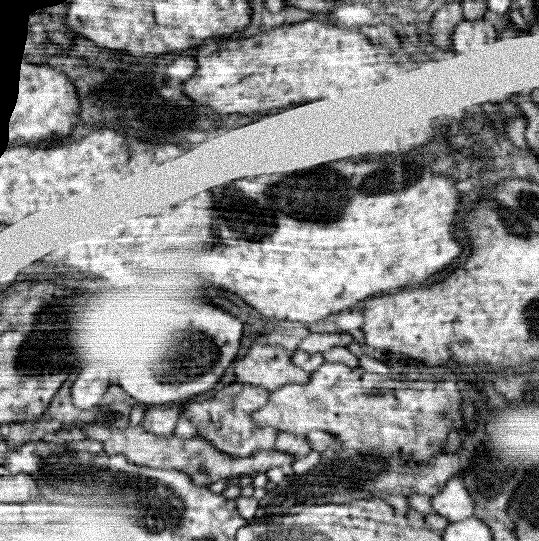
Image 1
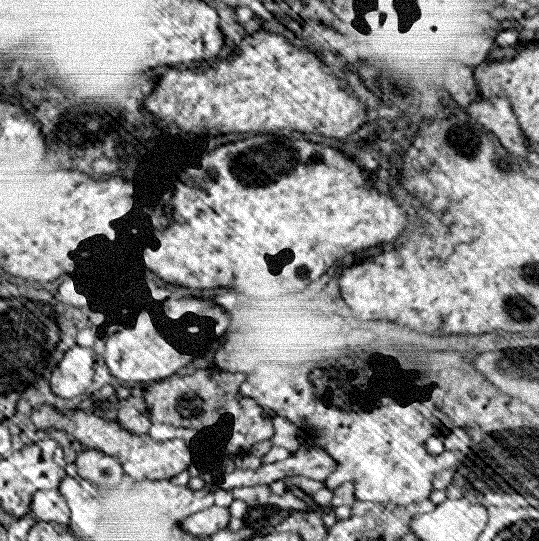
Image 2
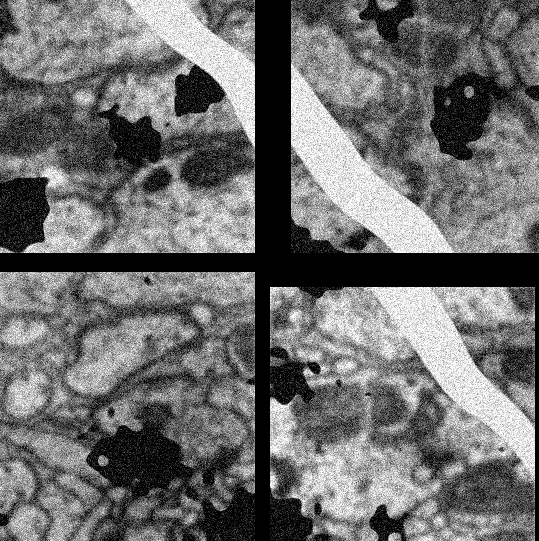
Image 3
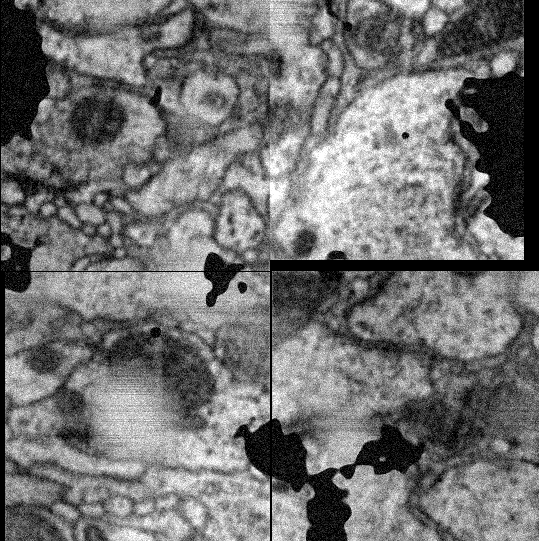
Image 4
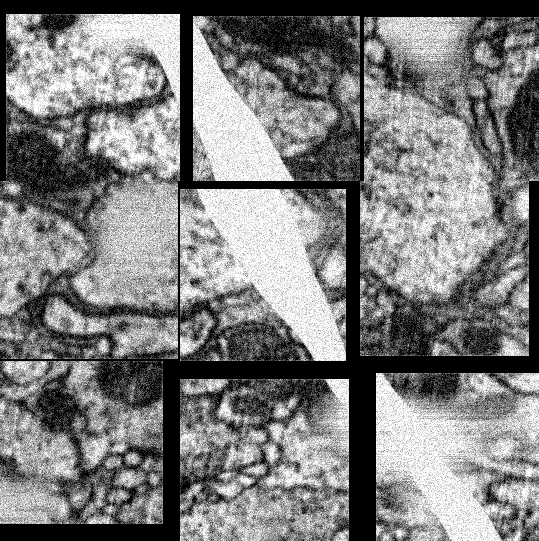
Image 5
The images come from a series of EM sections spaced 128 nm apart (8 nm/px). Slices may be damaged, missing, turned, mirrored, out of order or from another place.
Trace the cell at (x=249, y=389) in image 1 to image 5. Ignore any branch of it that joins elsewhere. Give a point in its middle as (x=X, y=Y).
(x=132, y=392)

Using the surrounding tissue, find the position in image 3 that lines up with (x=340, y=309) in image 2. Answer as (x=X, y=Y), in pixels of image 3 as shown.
(x=319, y=339)

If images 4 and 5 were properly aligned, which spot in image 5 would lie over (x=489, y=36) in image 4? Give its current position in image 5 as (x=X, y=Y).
(x=327, y=56)

